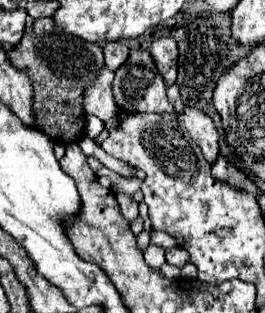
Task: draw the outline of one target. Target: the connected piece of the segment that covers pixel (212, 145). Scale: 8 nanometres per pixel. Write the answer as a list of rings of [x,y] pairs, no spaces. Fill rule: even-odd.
[[[185,108],[185,112],[179,118],[187,132],[191,134],[191,138],[199,144],[205,160],[209,164],[215,164],[219,156],[219,134],[215,130],[213,120],[197,108]]]

